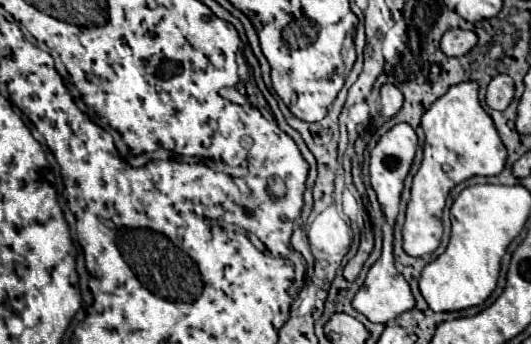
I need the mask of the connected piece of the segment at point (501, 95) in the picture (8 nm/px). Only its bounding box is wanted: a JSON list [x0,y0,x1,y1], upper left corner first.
[485,75,515,111]

